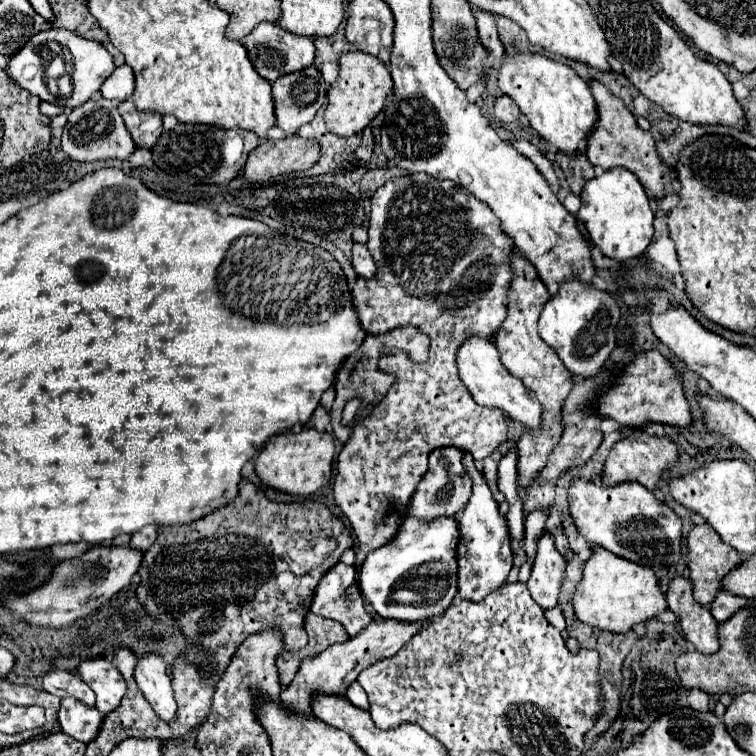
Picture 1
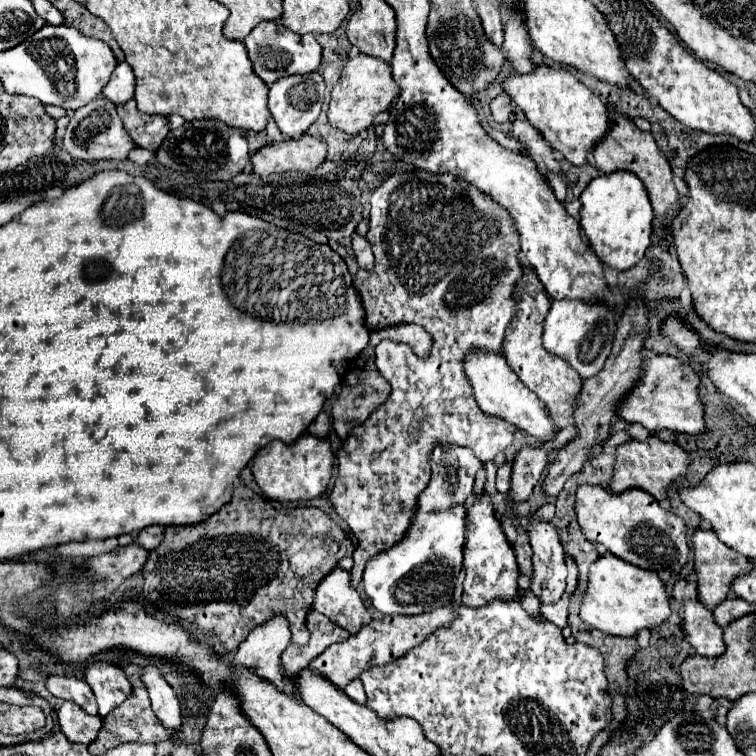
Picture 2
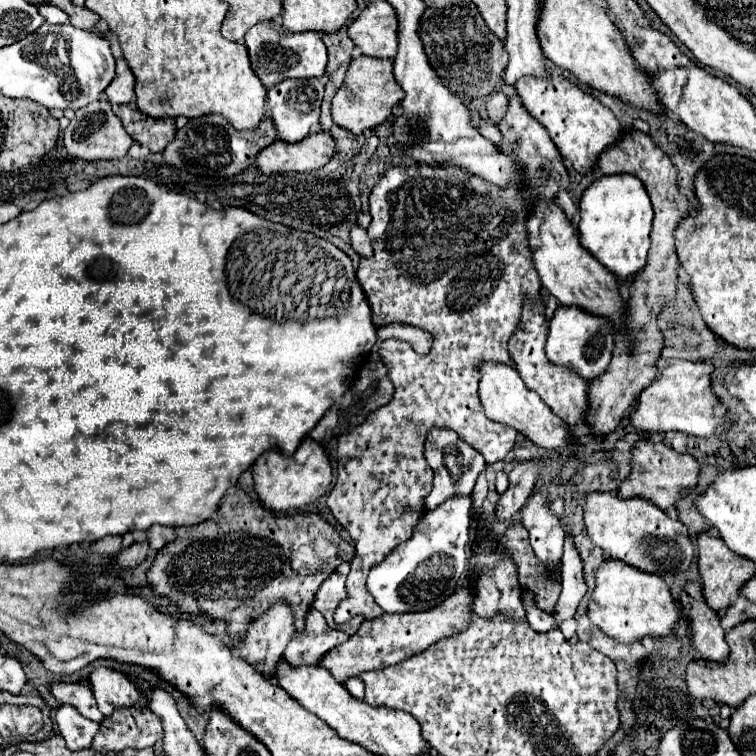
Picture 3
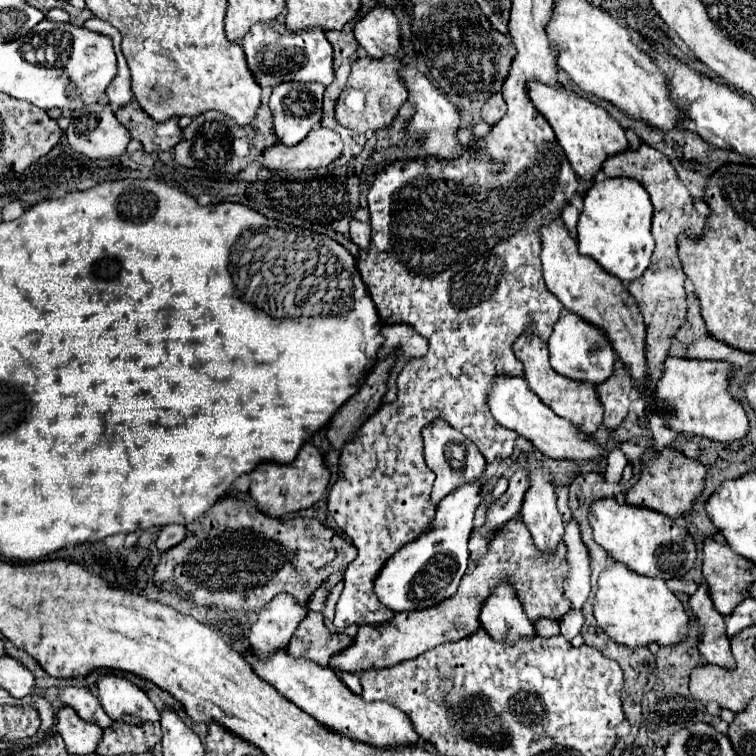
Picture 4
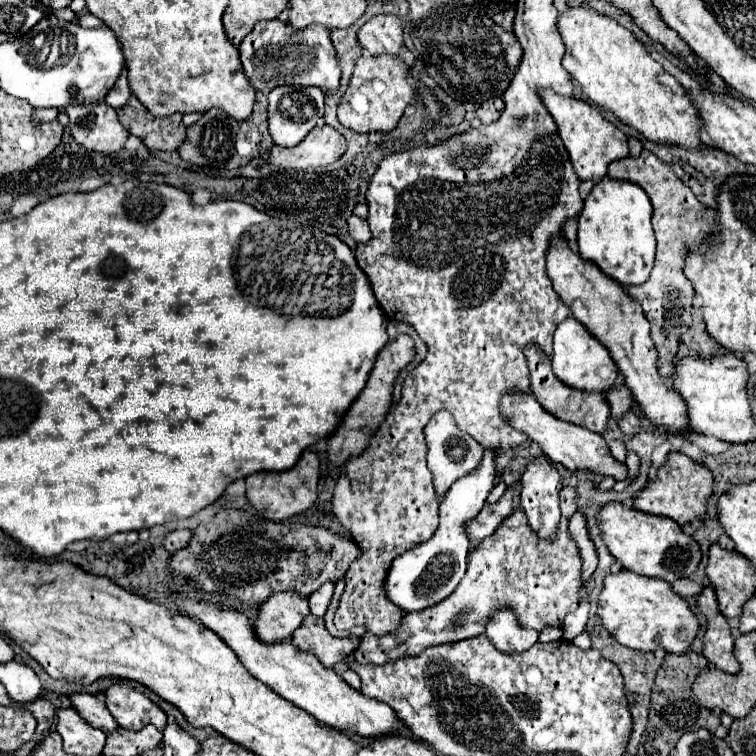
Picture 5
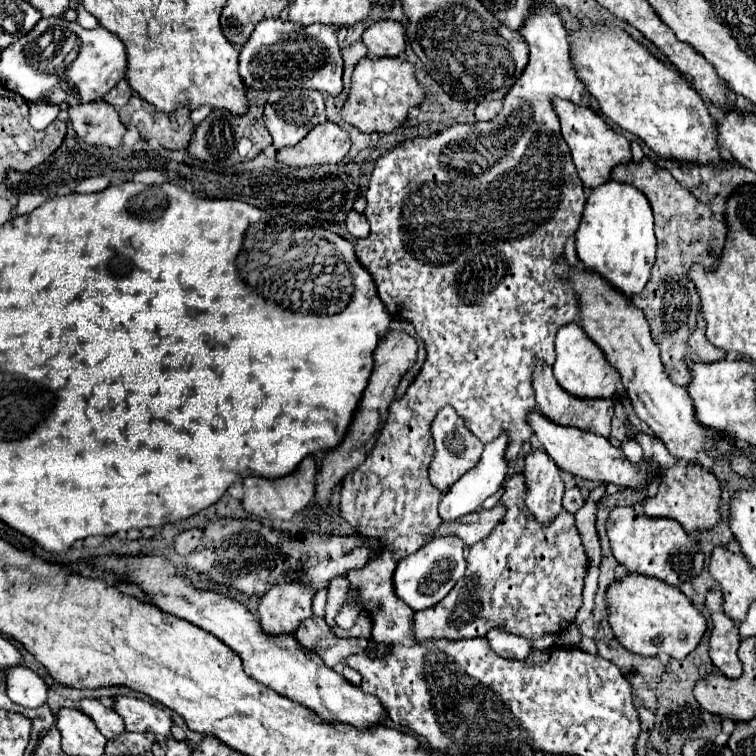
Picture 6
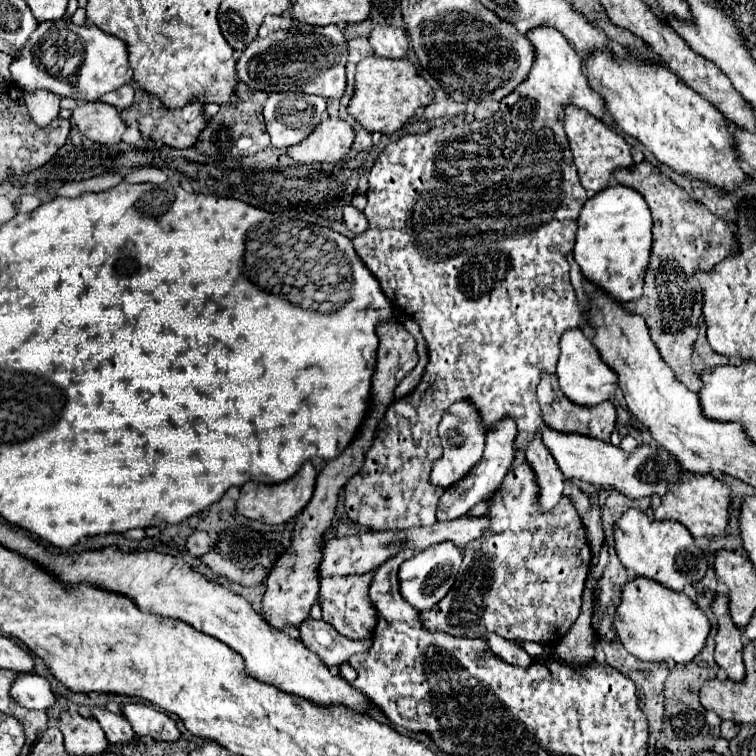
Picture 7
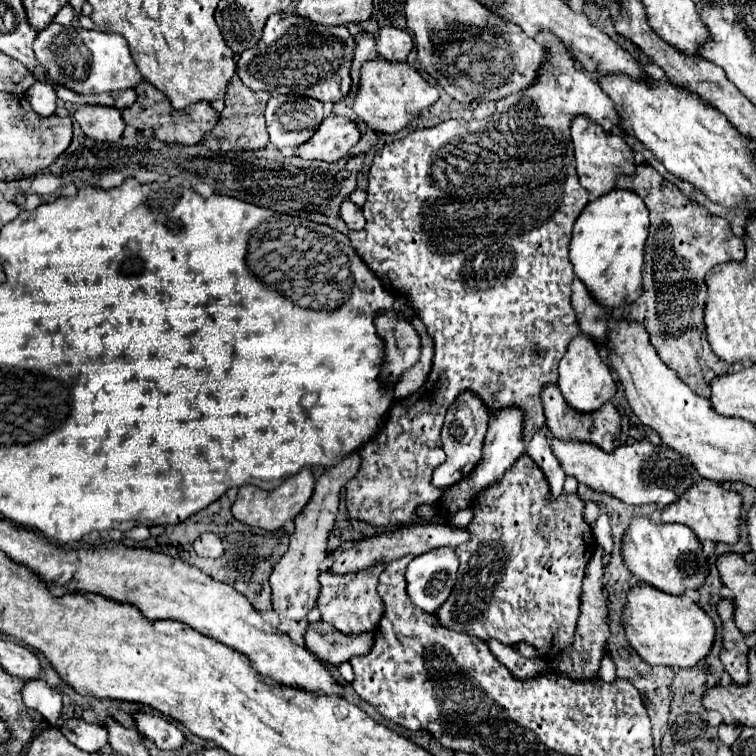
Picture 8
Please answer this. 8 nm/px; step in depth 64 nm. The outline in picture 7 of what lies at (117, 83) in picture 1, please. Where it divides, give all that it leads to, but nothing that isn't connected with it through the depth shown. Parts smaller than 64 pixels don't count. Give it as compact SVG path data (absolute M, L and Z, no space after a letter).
M132 86L118 88L116 92L110 92L110 94L100 96L100 100L106 102L106 104L116 106L118 110L124 110L124 108L128 108L128 106L134 102L134 88L132 88Z

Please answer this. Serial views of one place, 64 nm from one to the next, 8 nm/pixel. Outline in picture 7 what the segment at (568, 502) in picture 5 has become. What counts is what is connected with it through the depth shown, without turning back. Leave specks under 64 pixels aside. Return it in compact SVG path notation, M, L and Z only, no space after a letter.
M568 480L566 482L566 488L564 488L564 494L566 496L570 496L572 500L574 500L574 504L576 504L576 510L580 512L580 516L582 514L586 514L588 512L588 508L590 508L590 498L572 482L572 480Z

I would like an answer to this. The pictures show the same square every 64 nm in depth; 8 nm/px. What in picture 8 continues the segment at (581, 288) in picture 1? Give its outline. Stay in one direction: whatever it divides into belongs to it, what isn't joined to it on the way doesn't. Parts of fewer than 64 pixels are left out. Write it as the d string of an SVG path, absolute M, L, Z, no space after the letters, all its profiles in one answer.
M578 334L572 344L568 346L564 358L560 360L560 380L558 380L558 388L564 396L564 400L578 412L594 412L598 410L602 404L610 402L616 394L616 382L612 380L612 374L608 370L608 366L604 364L604 360L598 354L596 344L592 342L590 336Z

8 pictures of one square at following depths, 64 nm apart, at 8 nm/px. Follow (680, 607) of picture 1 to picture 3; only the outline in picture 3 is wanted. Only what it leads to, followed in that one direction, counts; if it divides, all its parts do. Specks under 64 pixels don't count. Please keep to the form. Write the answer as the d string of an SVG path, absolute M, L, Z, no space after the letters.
M690 582L682 590L680 604L684 604L690 616L692 642L704 660L726 662L730 648L724 638L724 628L720 626L720 616L706 604L702 594L702 582Z

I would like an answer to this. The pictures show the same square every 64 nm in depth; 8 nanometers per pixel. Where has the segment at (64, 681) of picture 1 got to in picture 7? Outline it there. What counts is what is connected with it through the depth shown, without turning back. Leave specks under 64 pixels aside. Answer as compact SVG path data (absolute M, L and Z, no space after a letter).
M90 708L90 712L100 722L100 726L106 732L106 738L108 738L110 744L128 746L136 738L136 732L132 730L132 726L128 724L126 718L122 718L118 714L112 714L106 708Z

